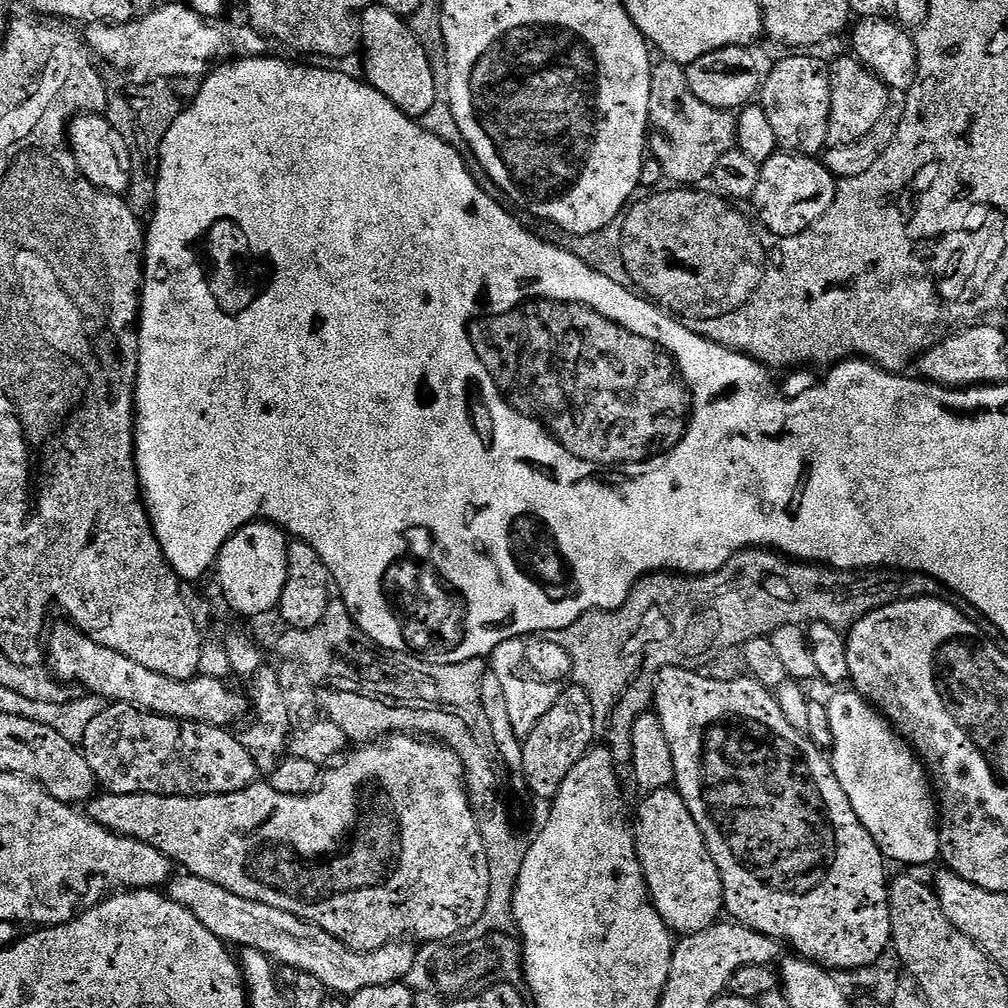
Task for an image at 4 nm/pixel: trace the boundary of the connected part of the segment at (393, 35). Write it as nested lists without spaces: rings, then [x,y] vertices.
[[[368,8],[360,16],[360,43],[364,56],[363,79],[394,102],[398,110],[413,118],[423,118],[436,101],[434,70],[411,23],[389,8]]]

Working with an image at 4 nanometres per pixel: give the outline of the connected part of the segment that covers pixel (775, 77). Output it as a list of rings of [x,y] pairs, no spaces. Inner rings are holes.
[[[788,54],[773,66],[762,80],[762,91],[758,103],[766,110],[766,115],[774,130],[777,145],[783,151],[802,156],[819,157],[825,151],[828,142],[828,123],[830,122],[830,68],[823,64],[816,54]]]

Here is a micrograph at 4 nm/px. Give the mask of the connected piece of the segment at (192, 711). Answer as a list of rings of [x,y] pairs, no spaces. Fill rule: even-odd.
[[[75,627],[60,628],[50,640],[51,671],[57,677],[64,678],[68,672],[68,660],[76,671],[76,676],[85,684],[87,691],[100,696],[106,702],[129,704],[143,712],[153,712],[159,716],[169,716],[175,720],[193,720],[199,724],[209,724],[219,728],[232,726],[235,720],[249,715],[250,700],[247,695],[239,696],[232,688],[227,688],[216,676],[201,674],[192,680],[175,680],[166,674],[146,670],[138,662],[126,658],[118,650],[110,650]]]

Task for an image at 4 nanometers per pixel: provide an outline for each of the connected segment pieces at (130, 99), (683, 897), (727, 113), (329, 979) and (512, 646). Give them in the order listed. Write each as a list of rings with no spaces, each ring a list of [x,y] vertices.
[[[164,82],[141,84],[129,87],[129,92],[121,96],[109,95],[107,115],[111,117],[117,128],[130,141],[134,153],[132,158],[132,186],[126,193],[126,199],[131,204],[134,214],[141,218],[147,217],[156,206],[156,177],[160,162],[160,143],[168,133],[168,127],[180,117],[182,103],[171,92]]]
[[[675,787],[647,793],[634,816],[636,853],[648,884],[648,899],[673,933],[689,936],[721,919],[724,907],[718,866],[694,822],[694,814]]]
[[[665,59],[653,63],[648,107],[650,156],[662,166],[665,177],[672,180],[673,185],[700,186],[703,185],[703,180],[707,181],[711,177],[714,166],[718,166],[718,158],[736,148],[736,117],[735,111],[706,106],[706,102],[702,102],[702,98],[698,98],[698,94],[690,90],[685,65]]]
[[[173,875],[166,885],[166,895],[174,902],[186,906],[198,918],[198,922],[210,930],[210,934],[225,944],[262,950],[262,954],[266,954],[277,965],[285,964],[297,973],[314,974],[332,994],[351,994],[370,986],[403,981],[404,975],[416,964],[416,952],[408,942],[393,942],[373,952],[356,952],[309,920],[274,906],[266,906],[262,902],[250,902],[250,898],[238,898],[238,894],[222,890],[222,886],[206,882],[206,878]]]
[[[540,634],[516,636],[512,640],[502,642],[492,651],[490,663],[492,663],[492,672],[496,675],[501,690],[504,691],[504,712],[508,715],[508,724],[517,738],[528,736],[538,726],[538,722],[542,722],[546,710],[550,710],[550,706],[558,702],[572,674],[570,654],[566,654],[564,647],[555,639],[545,638]]]

